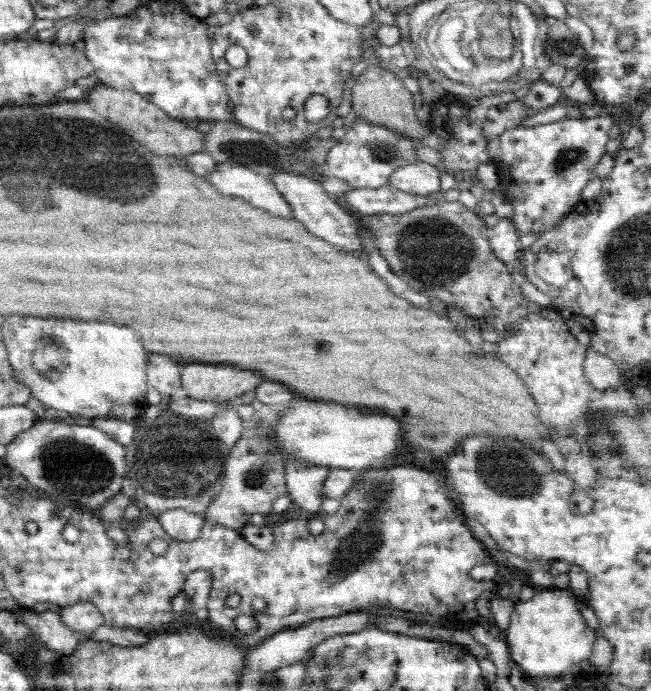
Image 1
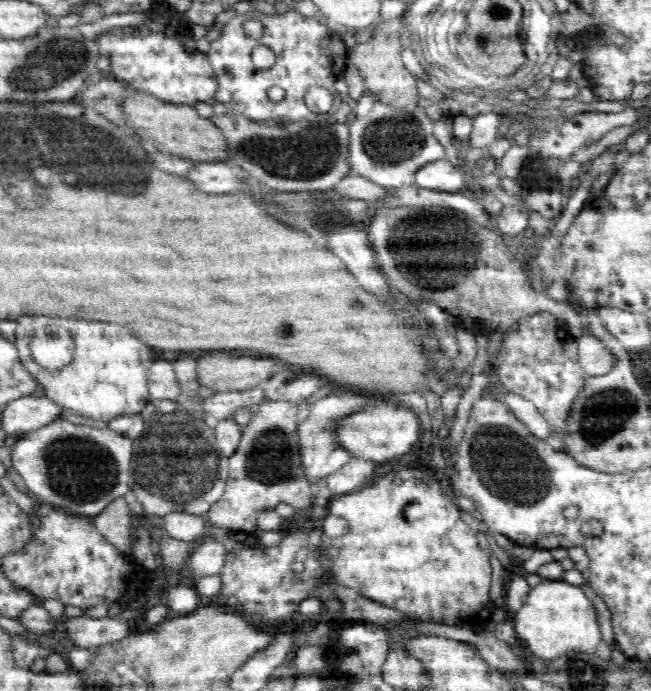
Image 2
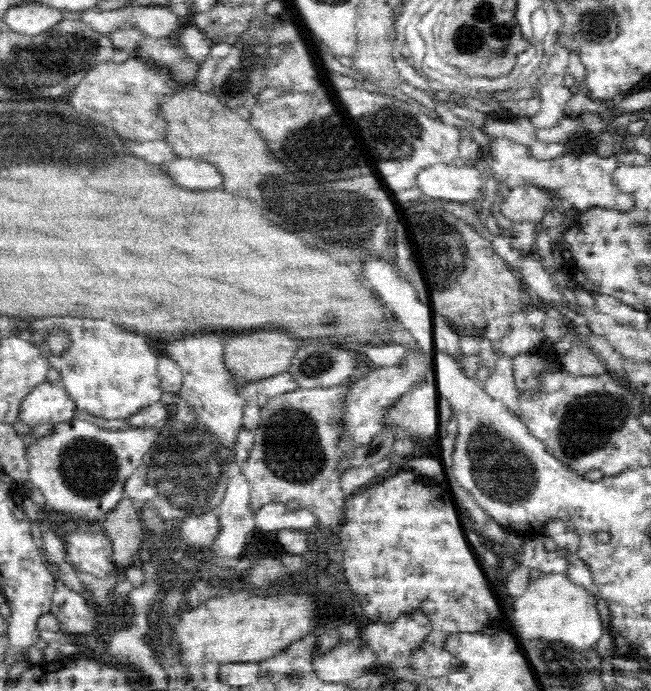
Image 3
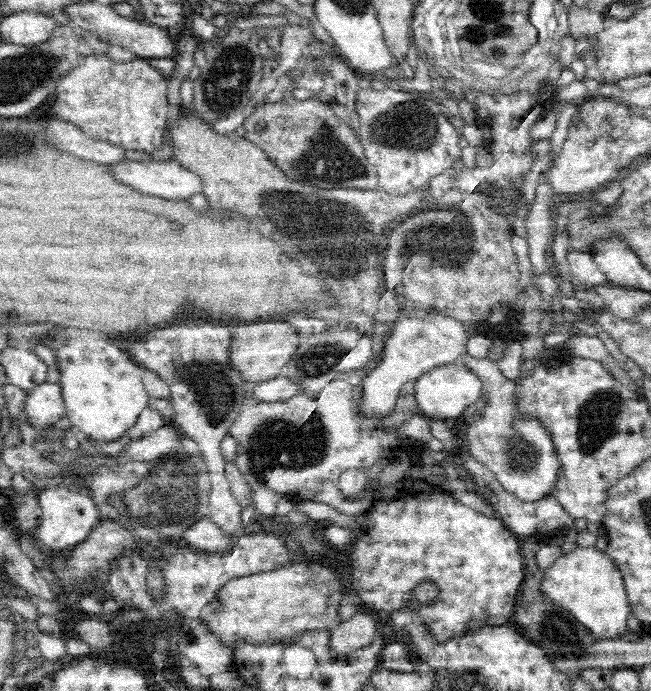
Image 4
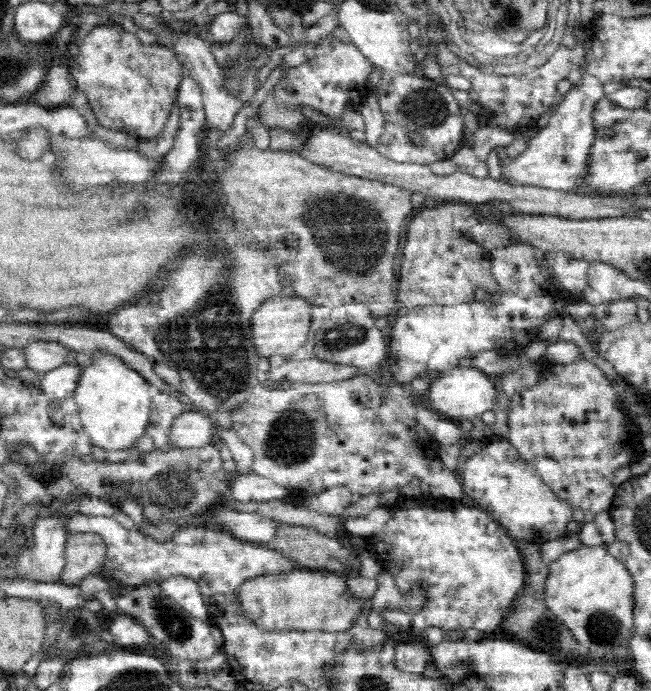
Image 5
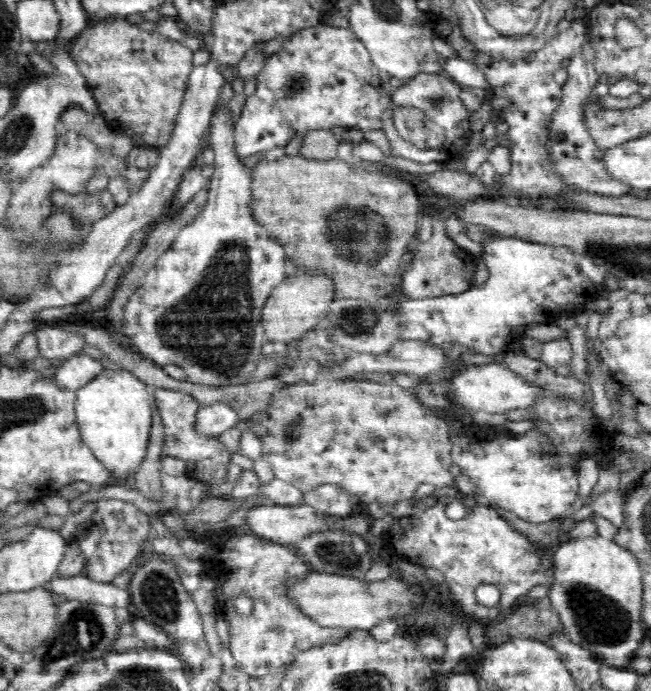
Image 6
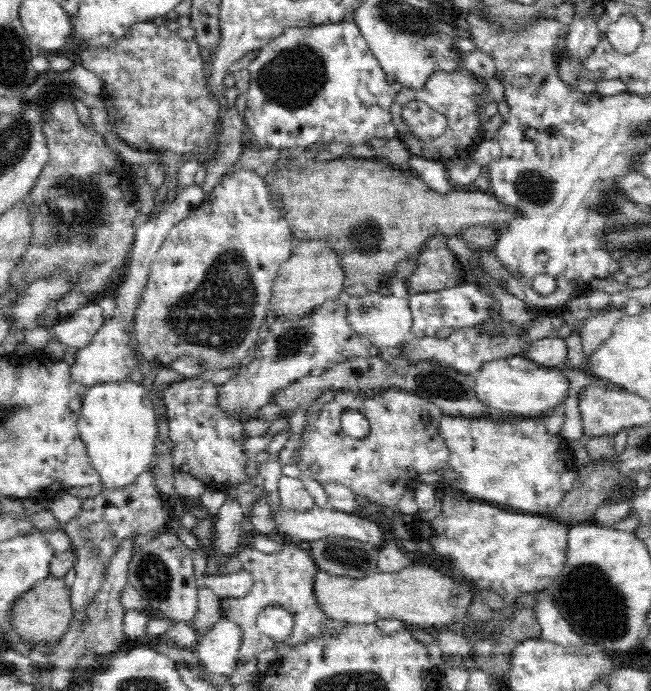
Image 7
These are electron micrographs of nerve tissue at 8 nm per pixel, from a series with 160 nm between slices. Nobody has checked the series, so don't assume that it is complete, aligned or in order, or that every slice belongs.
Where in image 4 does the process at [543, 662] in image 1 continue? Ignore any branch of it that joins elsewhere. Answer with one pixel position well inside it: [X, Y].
[586, 581]

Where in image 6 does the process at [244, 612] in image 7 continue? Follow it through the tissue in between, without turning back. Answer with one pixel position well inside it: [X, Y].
[264, 643]

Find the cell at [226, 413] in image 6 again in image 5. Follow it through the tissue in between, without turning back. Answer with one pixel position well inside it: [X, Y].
[193, 430]

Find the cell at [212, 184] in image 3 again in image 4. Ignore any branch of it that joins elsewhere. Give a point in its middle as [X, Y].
[166, 178]

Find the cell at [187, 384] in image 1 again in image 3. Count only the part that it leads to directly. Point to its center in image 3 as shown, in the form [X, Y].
[254, 357]

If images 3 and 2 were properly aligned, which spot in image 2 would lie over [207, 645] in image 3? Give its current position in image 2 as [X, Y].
[204, 646]

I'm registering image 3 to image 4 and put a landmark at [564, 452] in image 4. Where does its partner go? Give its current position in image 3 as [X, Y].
[548, 464]

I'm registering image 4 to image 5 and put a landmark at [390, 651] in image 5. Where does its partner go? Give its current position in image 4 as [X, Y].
[396, 642]

